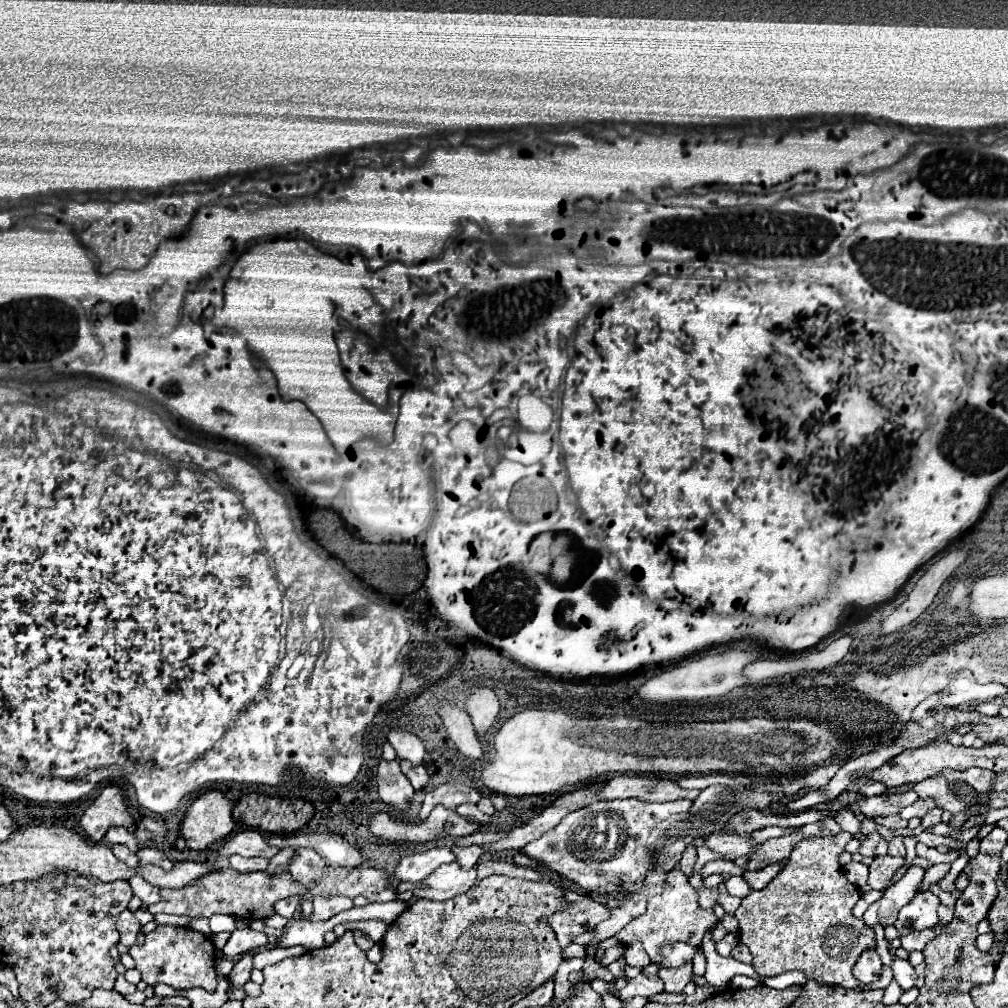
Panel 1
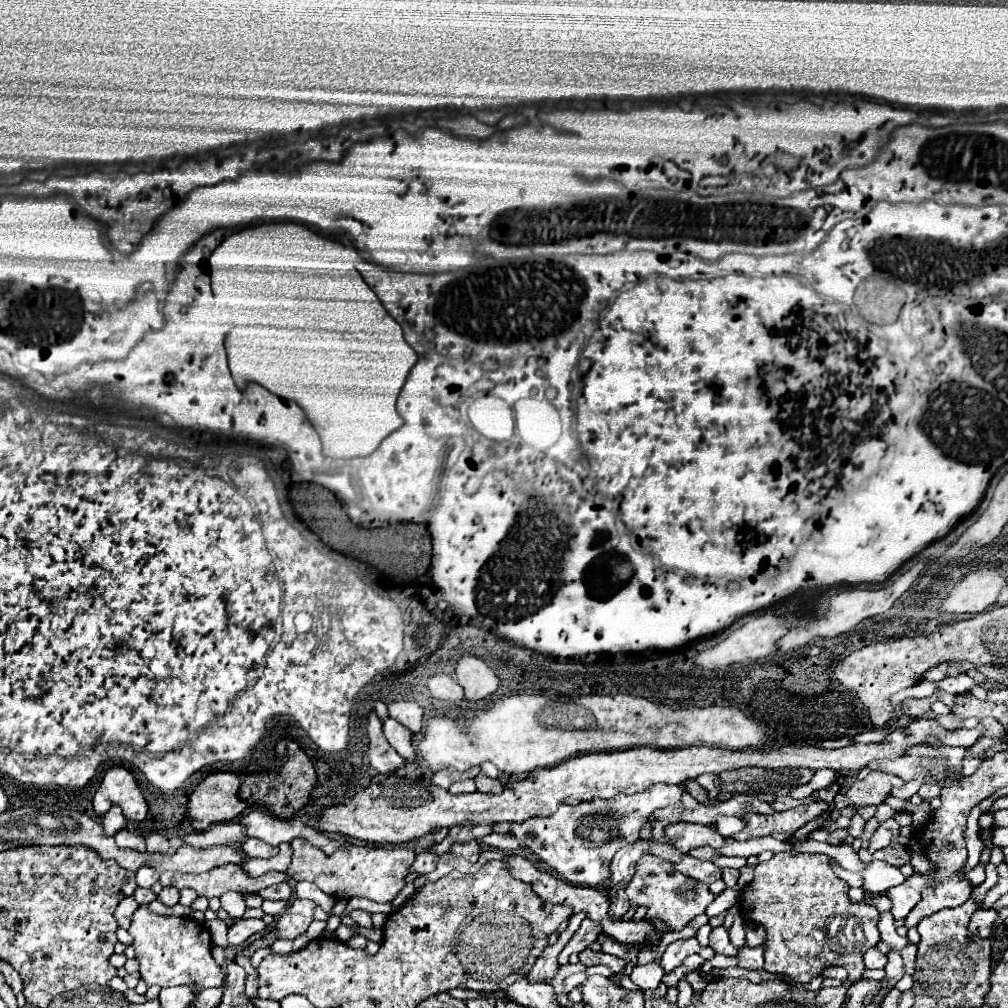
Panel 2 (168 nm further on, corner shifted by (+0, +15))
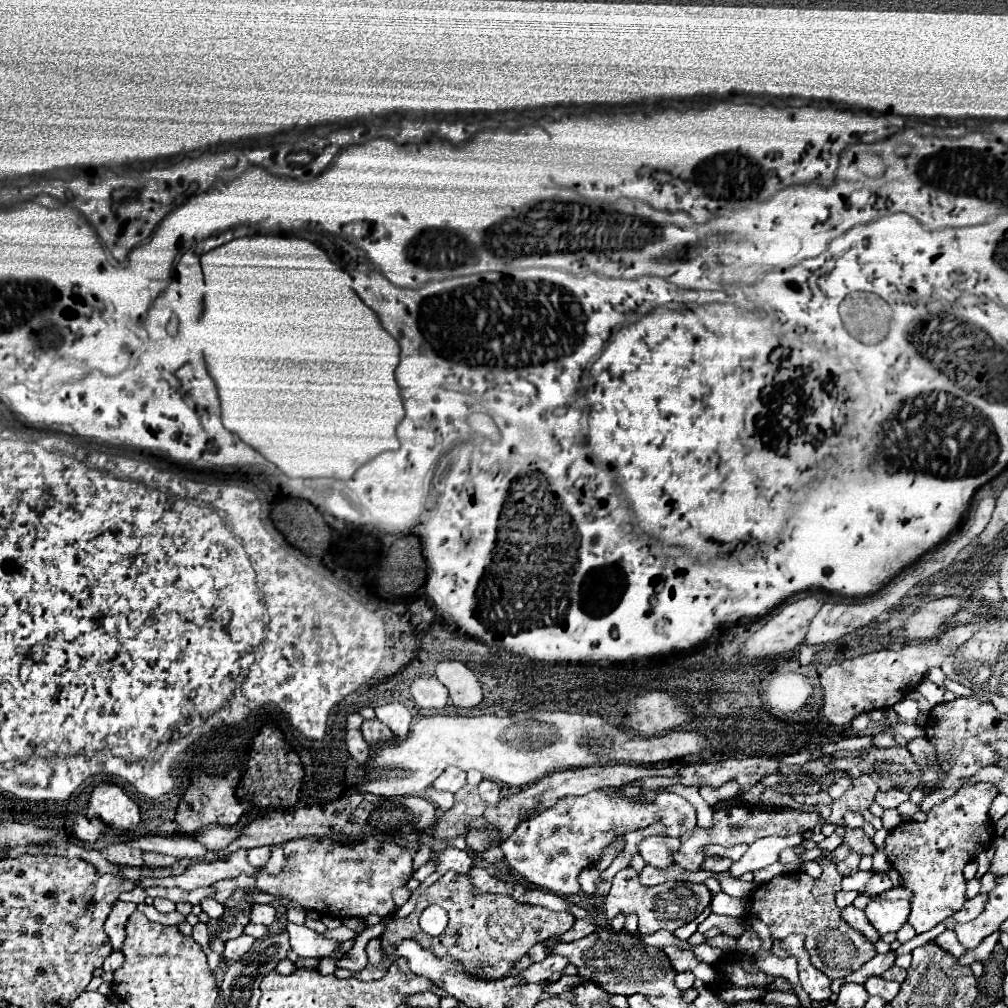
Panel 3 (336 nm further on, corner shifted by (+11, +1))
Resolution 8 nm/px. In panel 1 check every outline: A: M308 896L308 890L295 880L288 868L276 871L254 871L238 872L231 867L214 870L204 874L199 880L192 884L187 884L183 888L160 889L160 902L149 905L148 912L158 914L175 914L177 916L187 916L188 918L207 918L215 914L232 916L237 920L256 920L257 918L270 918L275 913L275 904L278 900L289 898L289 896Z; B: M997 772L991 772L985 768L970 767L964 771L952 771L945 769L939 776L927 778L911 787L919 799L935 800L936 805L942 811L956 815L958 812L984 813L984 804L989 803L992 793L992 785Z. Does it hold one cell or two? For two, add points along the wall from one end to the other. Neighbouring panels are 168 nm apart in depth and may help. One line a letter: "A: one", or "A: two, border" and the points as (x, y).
A: one
B: one

